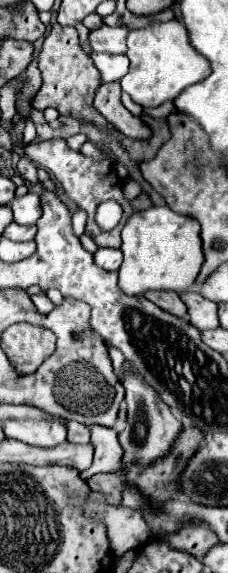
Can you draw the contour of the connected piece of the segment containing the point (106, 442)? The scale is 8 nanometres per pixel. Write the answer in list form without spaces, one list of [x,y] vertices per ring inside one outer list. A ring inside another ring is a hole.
[[[90,426],[92,434],[92,446],[94,446],[94,458],[92,465],[80,472],[82,480],[88,480],[90,476],[98,472],[116,472],[122,468],[122,448],[118,444],[116,432],[106,426]]]

